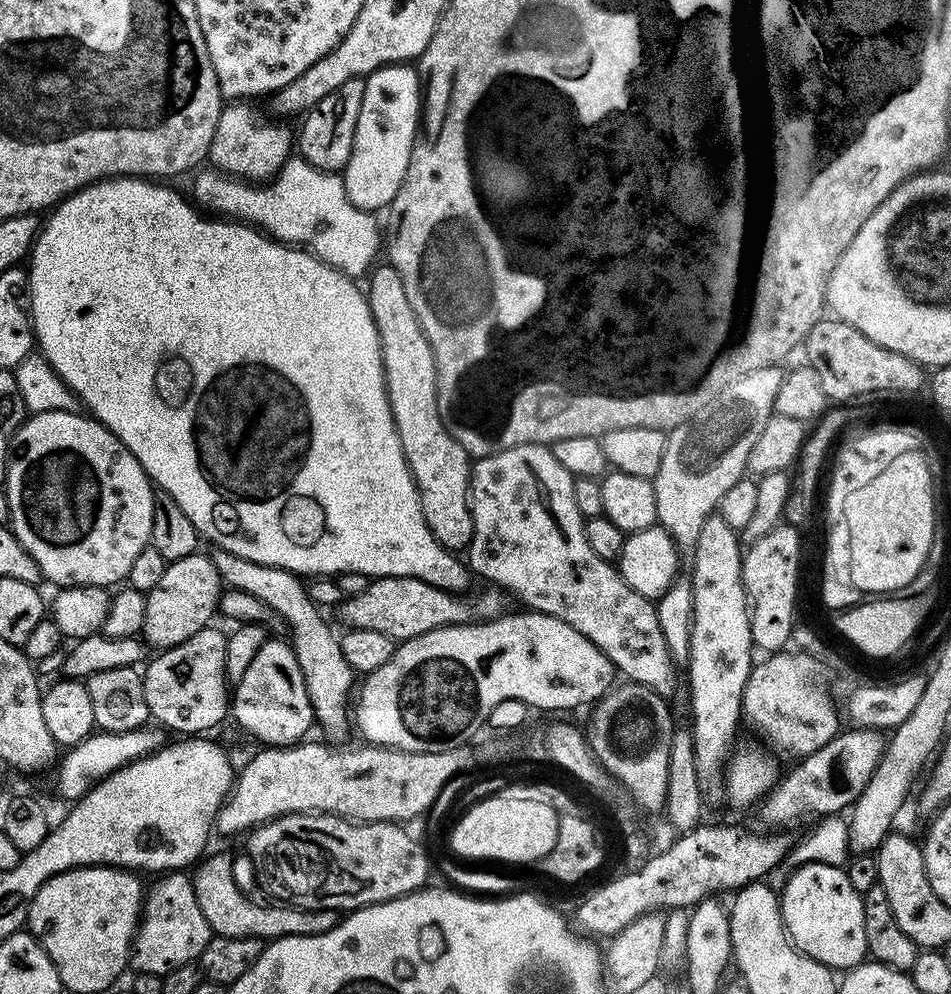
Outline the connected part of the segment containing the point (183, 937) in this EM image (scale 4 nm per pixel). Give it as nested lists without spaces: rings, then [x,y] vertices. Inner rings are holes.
[[[173,871],[171,874],[161,875],[156,888],[146,894],[146,910],[150,912],[141,921],[140,933],[134,940],[134,948],[140,952],[184,952],[183,959],[188,962],[199,961],[202,950],[208,945],[213,936],[200,906],[195,897],[193,881],[183,871]]]

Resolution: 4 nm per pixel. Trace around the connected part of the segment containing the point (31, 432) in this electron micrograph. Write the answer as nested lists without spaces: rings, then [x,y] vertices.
[[[50,410],[49,412],[34,412],[25,419],[23,426],[14,434],[12,446],[8,450],[8,469],[6,478],[2,481],[2,491],[6,494],[10,514],[8,515],[8,524],[10,531],[16,540],[34,558],[38,566],[41,577],[50,583],[56,584],[57,589],[73,588],[74,586],[98,586],[99,588],[108,588],[112,584],[119,585],[127,581],[130,574],[130,566],[134,566],[134,558],[142,554],[142,550],[149,547],[152,538],[152,527],[156,524],[156,501],[157,493],[154,491],[154,485],[148,479],[144,468],[134,458],[134,454],[128,449],[122,441],[112,433],[105,424],[99,420],[93,420],[87,414],[81,414],[73,410],[63,412],[62,410]]]

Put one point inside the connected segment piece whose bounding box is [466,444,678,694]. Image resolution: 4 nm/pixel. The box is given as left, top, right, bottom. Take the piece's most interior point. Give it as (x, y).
(529, 539)

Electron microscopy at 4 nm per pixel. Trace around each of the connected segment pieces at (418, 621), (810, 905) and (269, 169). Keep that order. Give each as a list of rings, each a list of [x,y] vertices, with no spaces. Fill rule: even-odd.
[[[381,576],[379,578],[373,579],[366,586],[365,590],[357,596],[349,596],[347,599],[343,601],[339,605],[338,613],[340,612],[340,620],[347,626],[349,629],[353,628],[361,628],[362,630],[378,630],[378,634],[386,634],[389,636],[391,640],[397,642],[403,642],[405,640],[409,640],[410,638],[414,638],[418,634],[426,634],[430,630],[434,630],[435,628],[445,628],[446,626],[450,626],[451,624],[479,624],[481,621],[491,621],[496,620],[500,616],[505,615],[506,608],[504,608],[504,599],[506,599],[505,593],[500,590],[488,590],[492,592],[480,592],[477,596],[472,596],[473,594],[457,594],[455,592],[447,592],[446,590],[442,590],[441,588],[435,588],[434,586],[430,586],[426,582],[422,582],[418,578],[410,578],[409,576]]]
[[[815,862],[801,863],[801,868],[789,878],[784,884],[784,893],[781,891],[778,896],[778,903],[780,906],[780,917],[784,919],[785,929],[790,937],[791,943],[798,951],[804,953],[805,956],[812,960],[817,960],[820,964],[825,964],[828,968],[833,970],[851,970],[858,965],[865,963],[868,956],[868,943],[866,942],[866,918],[864,917],[864,896],[858,890],[854,890],[854,886],[850,882],[847,871],[843,867],[834,864],[818,864]]]
[[[233,101],[221,109],[217,129],[211,139],[208,160],[217,171],[252,184],[262,184],[275,179],[291,159],[294,134],[278,124],[262,122],[252,106],[247,101]]]

